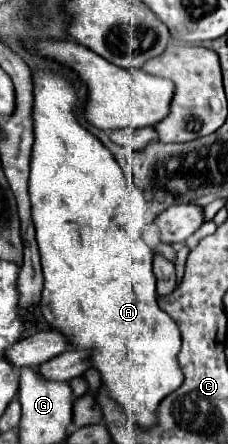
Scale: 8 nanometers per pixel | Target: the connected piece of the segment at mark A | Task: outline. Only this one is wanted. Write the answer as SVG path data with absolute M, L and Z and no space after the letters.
M31 70L31 80L35 142L31 150L29 200L45 276L41 296L43 316L55 330L63 330L71 338L73 348L95 350L91 366L101 372L101 382L107 386L109 396L129 412L135 426L153 426L159 402L181 386L183 374L177 366L179 330L157 306L155 276L151 270L153 250L141 238L147 208L145 194L129 182L103 142L77 122L77 84L53 70Z

